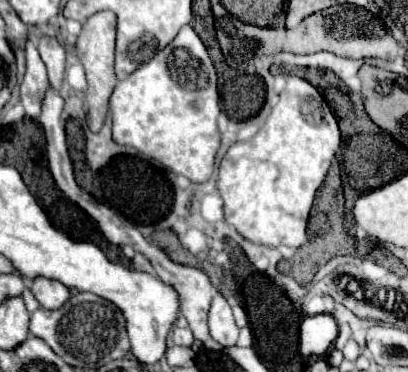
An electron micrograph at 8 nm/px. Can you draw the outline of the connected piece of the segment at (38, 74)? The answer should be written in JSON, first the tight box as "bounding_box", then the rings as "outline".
{"bounding_box":[21,38,49,118],"outline":[[[33,38],[27,40],[25,58],[27,58],[27,72],[25,72],[25,78],[21,82],[21,102],[23,102],[27,116],[39,118],[41,100],[43,100],[43,94],[49,86],[49,80],[47,80],[47,68],[37,52]]]}

